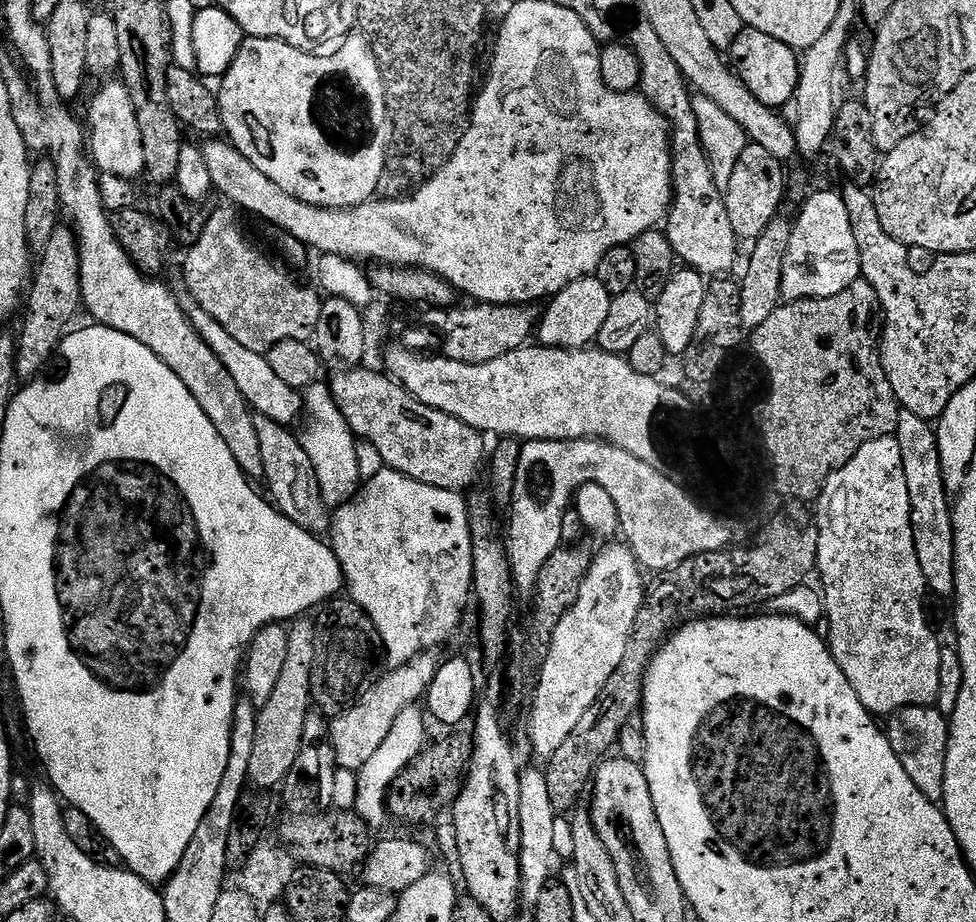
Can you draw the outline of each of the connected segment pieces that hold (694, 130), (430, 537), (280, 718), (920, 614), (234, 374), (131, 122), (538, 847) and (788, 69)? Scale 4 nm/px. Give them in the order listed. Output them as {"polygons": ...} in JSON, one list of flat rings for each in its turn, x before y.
{"polygons":[[[647,18,640,21,628,32,626,43,640,60,640,88,651,104,660,109,668,119,672,134,672,211,666,217,666,235,672,243,677,257,687,267,705,278,720,278,736,264,736,243,738,237,734,226,730,226,730,214,724,205,722,190,714,182,708,156,700,145,698,118,692,113,690,85,684,79,678,62,670,58,670,50,662,46,662,38,650,26]],[[392,468,382,470,382,474,376,475,374,478,363,481,360,485,360,491,341,504,335,509,330,516,330,543,334,554,338,558,338,562,344,571,344,582,346,585,347,595,358,606,362,606,362,610,374,622,374,626,380,635,380,643,383,651,388,651,389,665,399,666,410,662,414,657,427,653,429,650,436,650,439,644,444,644,456,632,456,627,460,624,460,619,464,616,464,611,468,608,468,600,473,599,474,589,472,587,472,531,470,530,470,522,468,514,470,511,469,501,458,492,450,490,442,490,438,486,430,486,426,482,418,482,414,478,410,478,406,474,396,472]],[[297,618,291,621,288,628,290,642,286,645,286,663,282,666,278,686,274,689,274,694,270,694,270,702,266,702,266,706,262,706,256,713,254,751,250,757,248,778,257,789,279,789,298,758,298,750,302,746,302,730,306,730,306,718,314,708,311,670,314,669,315,636,315,619]],[[895,436,878,438,874,442,866,442,842,470,830,474,826,486,820,491,818,499,815,501,816,521,814,527,818,534,818,562,816,563,816,572,820,576,819,587,822,589,824,597,824,614,828,632,826,639,828,647,832,650,832,656,838,662,842,674,846,674,846,682,854,686,854,694,866,706,866,710,871,712,877,718,887,718,894,712,901,712,904,708,910,706,922,706,927,708,935,705,938,698,939,676,942,658,940,650,941,641,936,641,933,625,928,623,928,614,926,611,926,593,928,592,928,583,922,574,922,566,918,563,918,550,914,550,914,530,912,529,912,511,910,510,910,490,906,490,906,470,902,470,902,450,898,450,898,442]],[[191,294,181,295,180,305,190,318,194,330,198,330,198,334,206,342,206,346,210,346,210,350,214,350,214,354,218,354,218,362,222,362,222,366,226,366,226,370,230,370,230,378,234,378,234,382,238,382,238,390,242,390,242,398,246,398,246,402,256,416,265,416,285,426,295,425,295,420,301,419,302,413,305,411,301,393,295,388,286,386,285,382,274,374,273,367,270,366,265,353,246,350,246,346,242,346,237,339,230,338,225,327,218,326,218,322,214,322,214,318]],[[112,78,100,88,100,93,88,108,90,125,90,159,103,174,135,181,144,176,142,158,142,130,138,130,138,114,134,114,134,102,130,102,128,87,119,79]],[[532,768,520,778,520,894,525,905,535,906,538,894,553,879,552,862,557,859,553,845,554,820,558,817,554,802,550,802,550,790,541,769]],[[745,27,732,43,730,55,736,75,748,87,750,94,758,98,758,102,767,108,784,110,788,103,795,101,802,69,797,49,786,46,786,42,778,42,778,38,770,38,770,34,762,34,762,30]]]}

